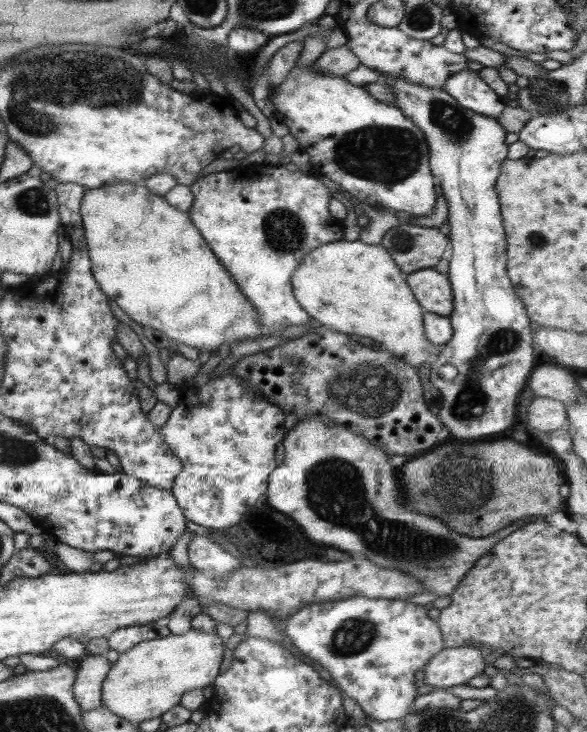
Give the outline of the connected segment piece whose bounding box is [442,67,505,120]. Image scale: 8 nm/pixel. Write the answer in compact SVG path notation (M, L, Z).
M467 67L452 74L442 90L461 107L491 119L496 120L505 106L505 100L479 78L477 71Z

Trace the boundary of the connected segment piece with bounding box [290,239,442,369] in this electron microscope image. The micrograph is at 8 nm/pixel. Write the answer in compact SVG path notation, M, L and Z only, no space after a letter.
M343 239L316 246L292 270L290 287L295 300L311 319L338 333L372 338L381 344L381 348L403 359L403 362L410 367L416 369L423 364L429 365L439 356L442 347L433 346L423 334L424 310L417 304L410 288L406 285L405 274L400 272L380 244L369 245Z

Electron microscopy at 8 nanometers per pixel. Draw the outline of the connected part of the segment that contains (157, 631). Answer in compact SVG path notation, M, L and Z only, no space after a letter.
M167 617L159 619L154 624L144 626L129 626L113 631L107 638L107 645L111 650L122 654L129 648L139 645L139 642L150 641L154 638L165 638L170 632L167 629L169 620Z

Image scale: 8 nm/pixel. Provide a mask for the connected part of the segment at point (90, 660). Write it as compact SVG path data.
M86 653L77 665L72 688L74 701L81 712L89 712L102 705L100 686L111 664L106 658Z

